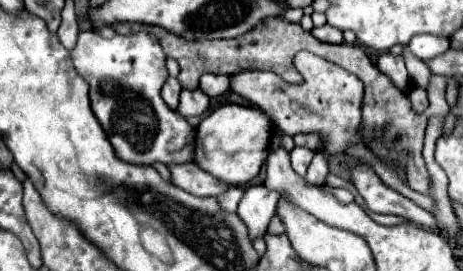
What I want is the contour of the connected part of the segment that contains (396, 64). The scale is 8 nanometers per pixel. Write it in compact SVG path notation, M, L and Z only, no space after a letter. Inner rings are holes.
M380 53L376 65L378 65L378 69L382 73L386 73L398 85L398 89L402 87L404 93L408 91L408 85L410 85L408 81L410 79L408 79L408 73L406 73L406 67L404 67L404 59L402 57L392 57L390 53Z

